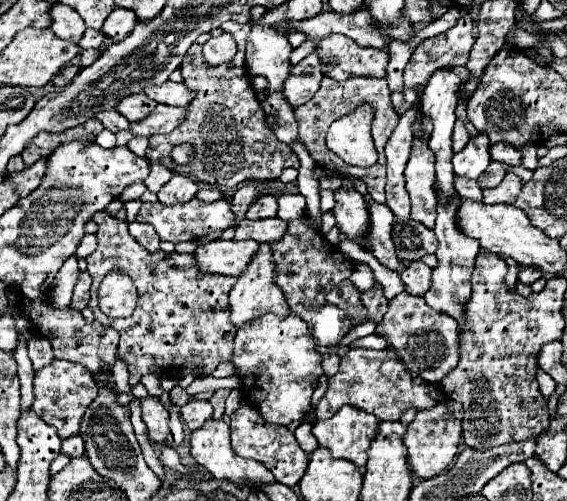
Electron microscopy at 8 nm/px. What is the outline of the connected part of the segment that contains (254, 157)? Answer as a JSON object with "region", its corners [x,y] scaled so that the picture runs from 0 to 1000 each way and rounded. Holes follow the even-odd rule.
{"region":[[[399,42],[395,62],[409,66],[420,86],[416,114],[384,134],[370,134],[356,114],[356,86],[362,86],[372,68],[360,66],[342,82],[335,102],[325,110],[317,138],[328,174],[342,182],[346,194],[332,206],[325,242],[303,265],[261,273],[257,317],[293,325],[293,333],[300,333],[303,341],[321,345],[342,357],[346,365],[363,365],[363,369],[420,373],[430,361],[494,357],[504,333],[526,337],[529,321],[504,285],[497,297],[497,285],[473,253],[451,182],[441,170],[437,142],[430,134],[430,90],[441,62],[441,46],[423,50],[416,42]],[[399,130],[406,130],[406,154],[399,154]],[[314,285],[342,285],[349,317],[342,317],[342,325],[332,325],[328,333],[307,333],[307,325],[300,325],[296,301]]]}

